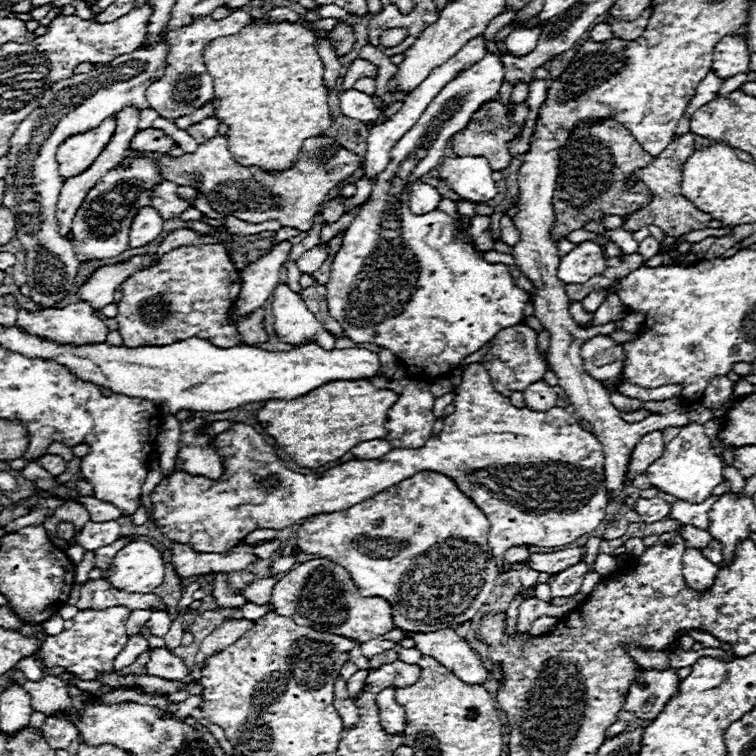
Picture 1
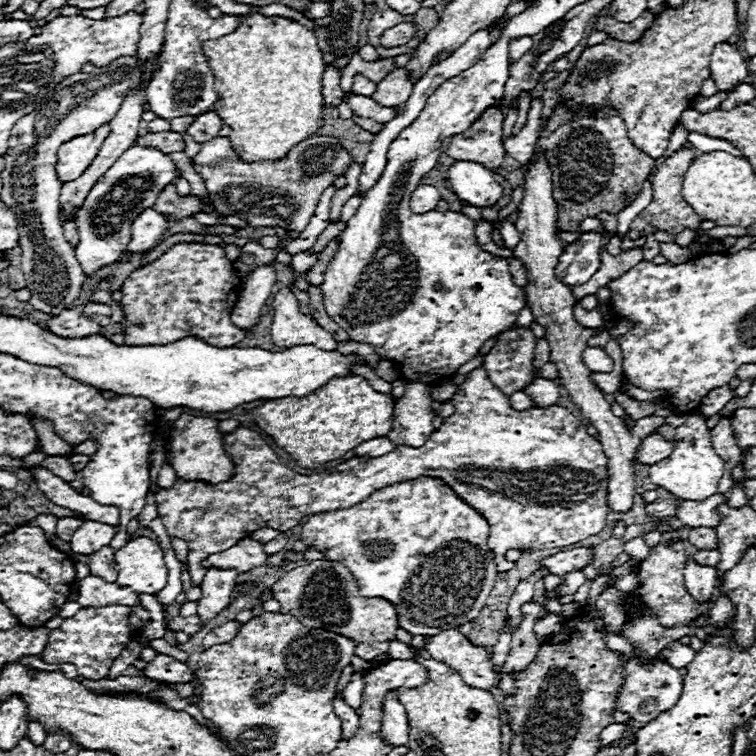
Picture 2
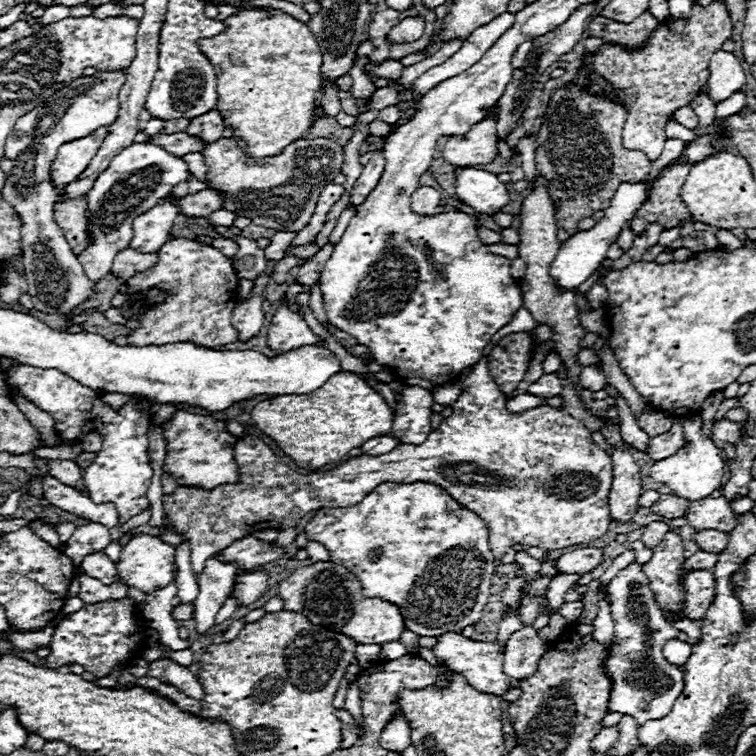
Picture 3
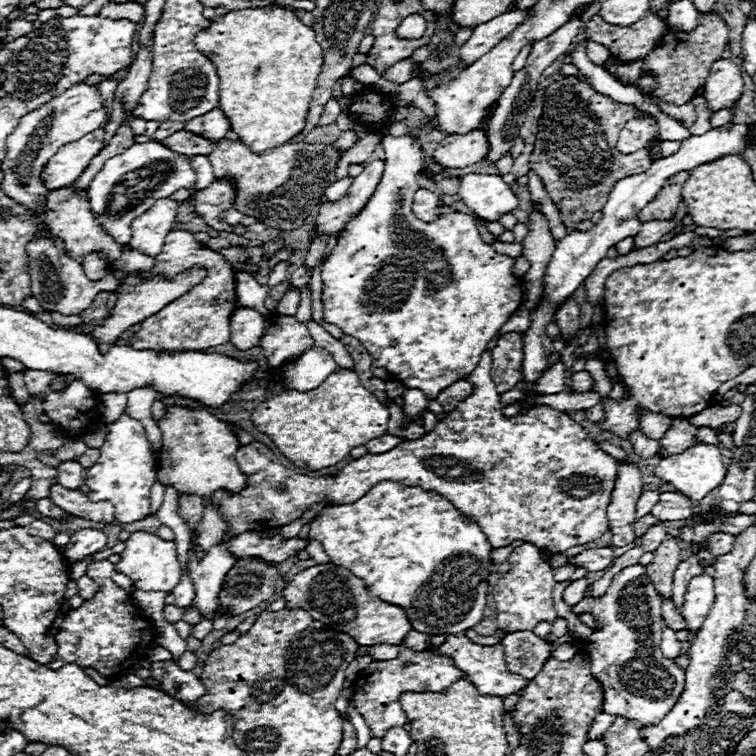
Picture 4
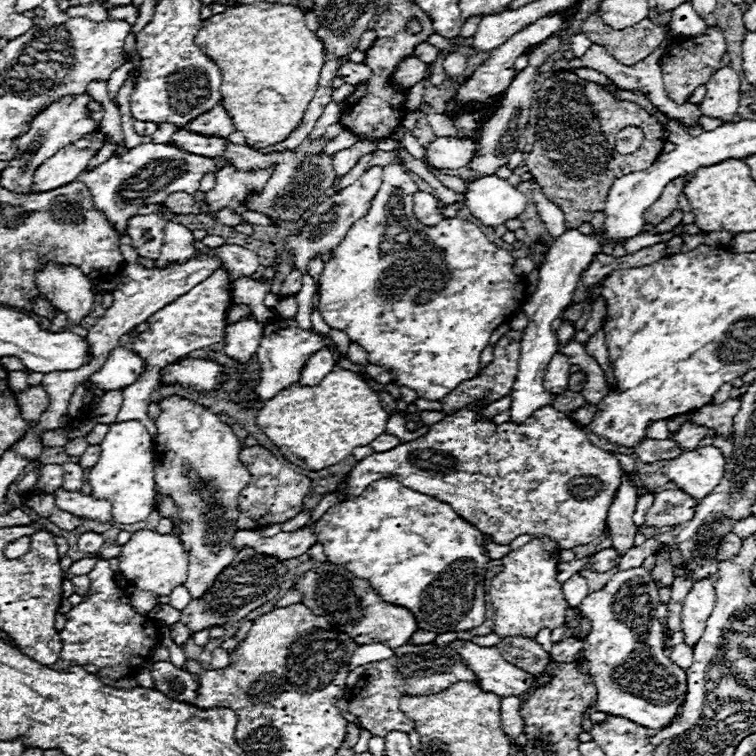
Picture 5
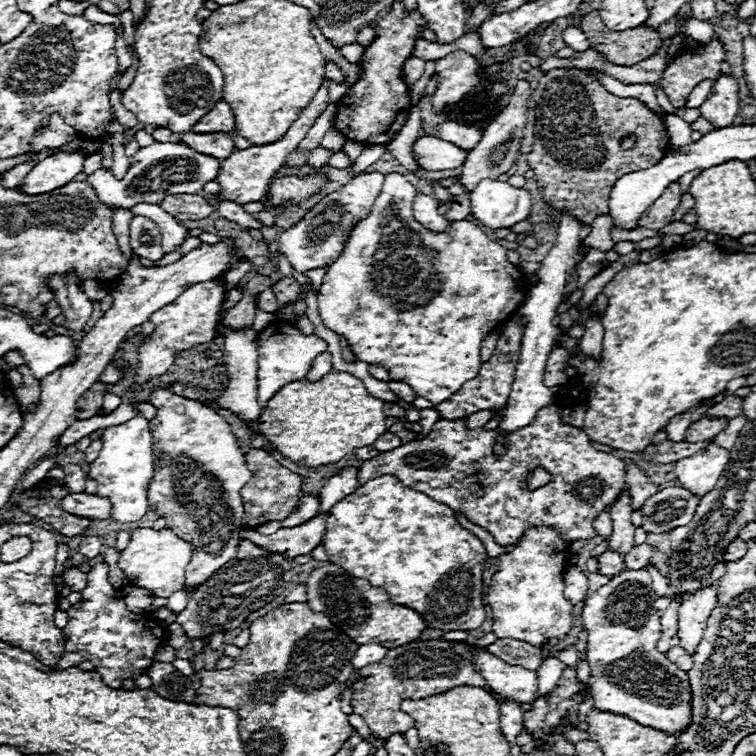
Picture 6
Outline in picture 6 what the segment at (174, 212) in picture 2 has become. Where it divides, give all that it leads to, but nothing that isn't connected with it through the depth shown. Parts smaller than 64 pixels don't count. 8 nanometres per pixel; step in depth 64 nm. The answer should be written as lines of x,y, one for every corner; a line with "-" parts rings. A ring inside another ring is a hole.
328,80
322,82
322,86
316,92
314,100
298,116
298,120
288,128
288,132
286,132
286,136
282,136
282,140
276,140
272,144
262,144
262,146
250,146
246,150
236,150
234,156
230,156
230,160
222,160
222,168
220,168
220,174
216,178
218,184
220,184
220,188
222,188
222,196
226,200
232,200
232,202
238,202
238,204
258,202
264,196
264,188
266,188
270,176
280,170
280,166
284,164
284,158
292,150
296,150
296,146
300,144
300,140
306,136
306,132
312,128
312,124
324,112
326,106
328,106

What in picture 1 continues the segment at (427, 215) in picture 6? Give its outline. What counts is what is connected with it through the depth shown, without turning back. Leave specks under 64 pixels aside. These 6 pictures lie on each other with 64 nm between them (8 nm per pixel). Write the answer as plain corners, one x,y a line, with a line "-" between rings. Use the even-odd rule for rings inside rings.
418,182
412,186
410,190
410,210
414,214
422,214
422,212
432,212
438,208
438,202
442,200
440,192
424,182

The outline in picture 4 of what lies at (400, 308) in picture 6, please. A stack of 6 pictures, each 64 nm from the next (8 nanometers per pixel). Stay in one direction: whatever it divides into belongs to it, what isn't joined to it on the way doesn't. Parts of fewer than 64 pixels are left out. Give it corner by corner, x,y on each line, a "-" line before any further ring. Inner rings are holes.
384,136
382,138
382,148
384,148
384,152
386,152
386,168
384,168
384,176
382,176
382,180
380,180
380,184
378,184
378,188
376,188
376,192
372,194
372,198
368,200
368,204
364,206
364,210
346,226
346,230
342,232
342,236
338,238
338,244
334,246
334,250
332,250
332,254
330,254
330,258
324,262
324,266
322,266
322,308
324,308
324,320
328,322
328,324
336,324
344,334
348,334
348,336
354,336
354,338
358,338
360,342
362,342
362,346
370,352
370,356
372,356
372,366
378,366
378,368
386,368
388,372
390,372
390,376
392,376
392,380
398,380
402,386
406,386
406,388
418,388
418,390
422,390
422,392
426,392
426,398
428,400
436,400
438,398
438,394
442,392
442,390
446,390
446,388
450,388
454,382
458,382
458,380
464,380
466,376
470,376
472,374
472,370
478,366
478,362
480,362
480,354
486,350
486,346
488,346
488,342
492,340
492,336
508,322
508,318
520,308
520,304
522,304
522,300
524,300
524,290
522,290
522,280
520,278
516,278
514,274
512,274
512,266
514,266
514,258
510,258
510,256
506,256
506,254
498,254
490,244
486,244
484,240
482,240
482,236
480,236
480,232
478,232
478,228
476,228
476,224
474,224
474,220
468,216
468,214
460,214
460,212
450,212
450,214
442,214
438,220
434,220
434,222
422,222
422,220
418,220
416,216
414,216
414,212
412,212
412,194
418,190
418,182
416,182
416,176
418,176
418,172
420,172
420,168
422,168
422,156
420,156
420,152
418,152
418,148
416,146
420,146
420,144
414,144
412,146
412,142
410,142
410,138
392,138
392,136

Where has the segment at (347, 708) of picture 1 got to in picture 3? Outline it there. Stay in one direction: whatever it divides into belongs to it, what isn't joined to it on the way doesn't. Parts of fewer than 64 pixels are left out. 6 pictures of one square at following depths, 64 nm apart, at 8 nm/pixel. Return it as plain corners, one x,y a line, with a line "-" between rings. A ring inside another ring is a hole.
336,710
336,716
342,720
342,748
350,748
358,740
358,730
354,718
346,710

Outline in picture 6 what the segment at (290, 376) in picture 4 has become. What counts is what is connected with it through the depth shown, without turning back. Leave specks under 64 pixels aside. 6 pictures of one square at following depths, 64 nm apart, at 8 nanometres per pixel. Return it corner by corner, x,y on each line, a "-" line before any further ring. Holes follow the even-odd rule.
322,352
316,356
310,372
306,374
306,380
320,380
324,374
328,374
332,370
332,356
328,352

